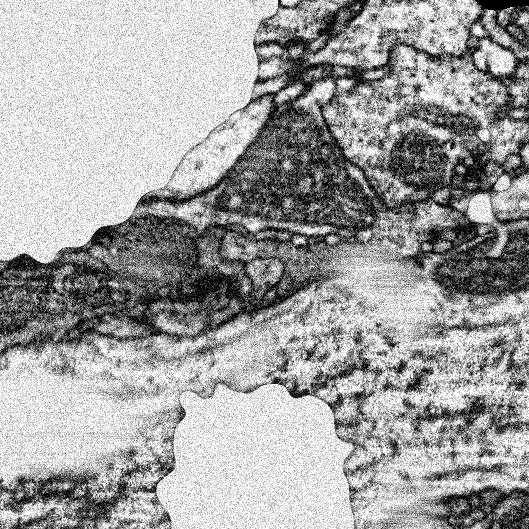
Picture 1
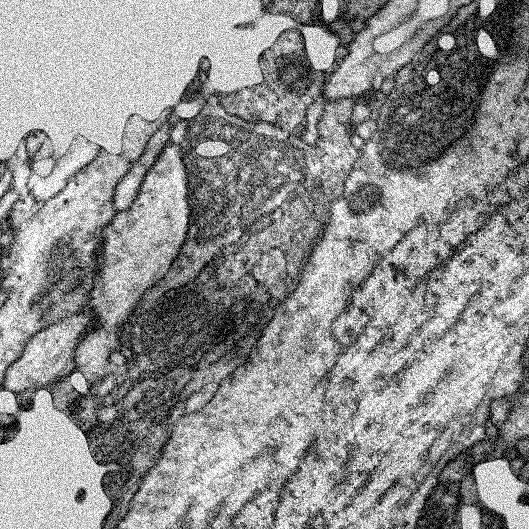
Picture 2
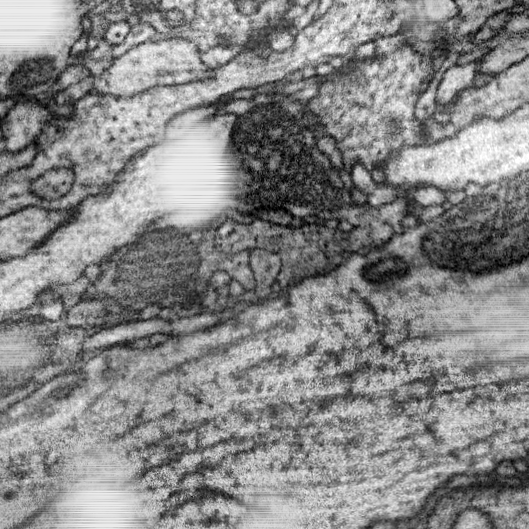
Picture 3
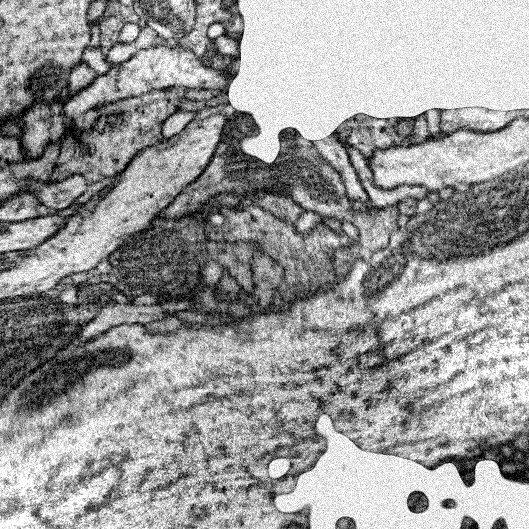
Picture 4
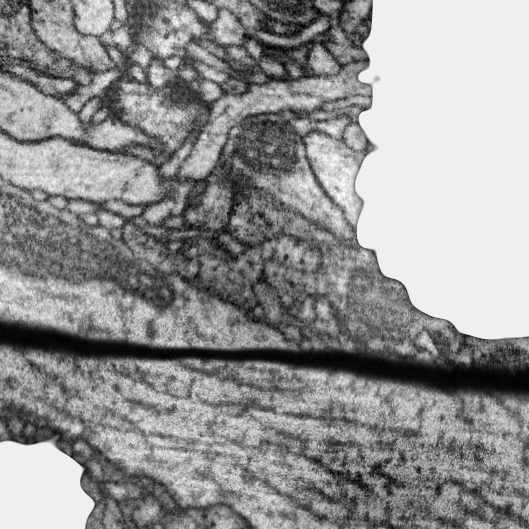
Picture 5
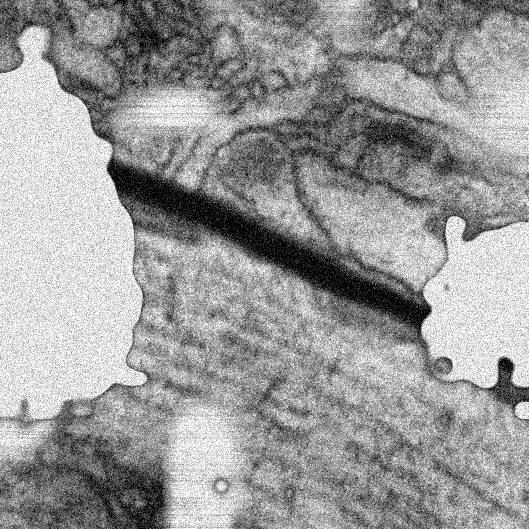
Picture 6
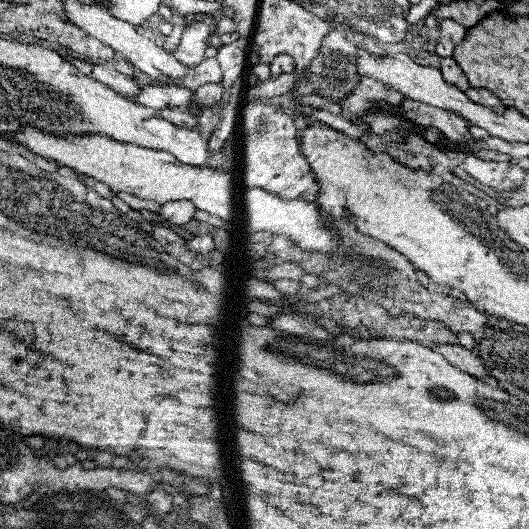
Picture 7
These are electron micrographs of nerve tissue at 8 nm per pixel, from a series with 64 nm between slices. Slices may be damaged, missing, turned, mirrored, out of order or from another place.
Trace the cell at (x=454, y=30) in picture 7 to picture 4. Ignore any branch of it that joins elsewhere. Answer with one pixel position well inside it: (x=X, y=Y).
(x=95, y=58)

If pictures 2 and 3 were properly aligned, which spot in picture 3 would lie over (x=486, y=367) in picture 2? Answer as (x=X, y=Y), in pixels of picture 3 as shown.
(x=398, y=489)

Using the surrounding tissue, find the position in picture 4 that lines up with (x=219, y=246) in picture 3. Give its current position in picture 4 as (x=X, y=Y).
(x=210, y=238)

